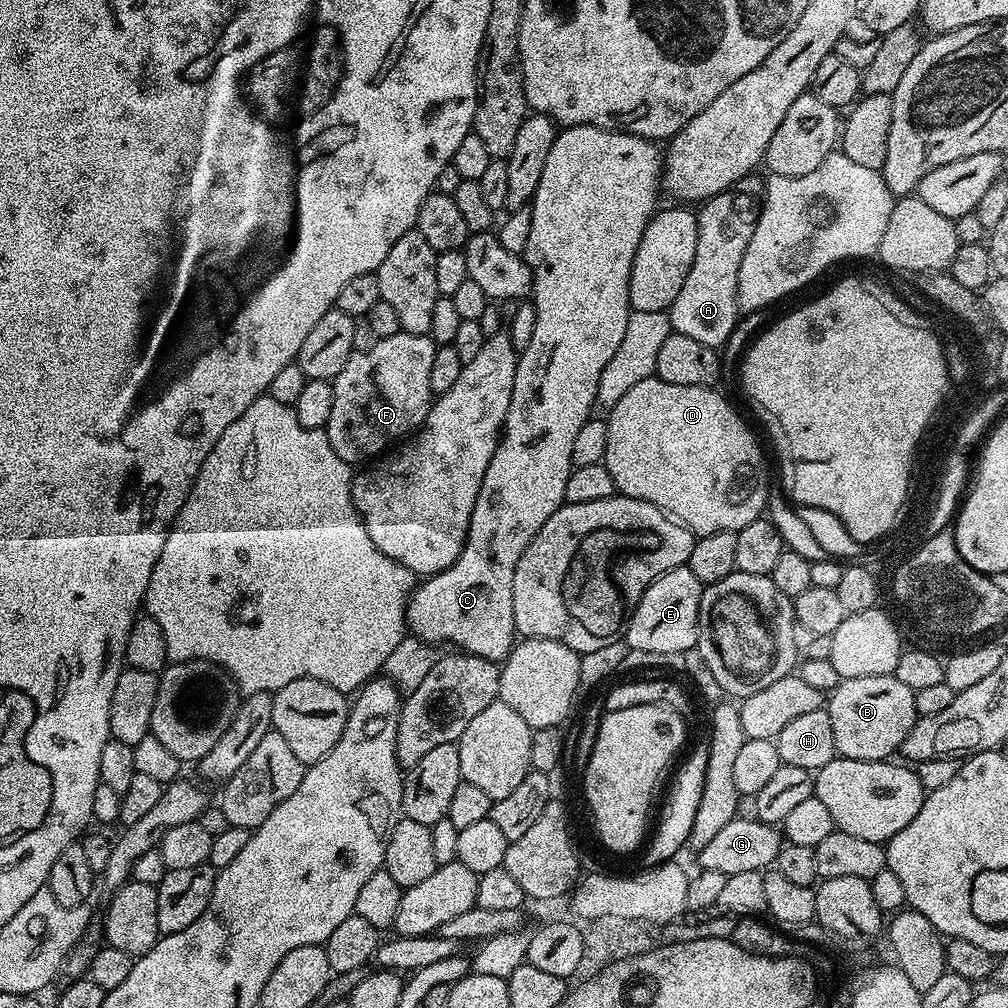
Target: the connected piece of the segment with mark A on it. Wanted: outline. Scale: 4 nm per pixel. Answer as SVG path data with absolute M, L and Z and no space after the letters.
M759 175L744 176L732 187L722 190L722 194L711 196L710 199L703 201L696 212L696 221L698 222L698 250L694 254L694 262L690 262L690 274L686 274L686 282L682 282L682 290L678 290L678 298L674 298L671 308L668 309L668 320L672 324L672 331L678 334L686 334L686 338L694 338L697 342L702 342L706 346L719 349L720 344L724 344L732 336L732 331L736 328L736 319L742 316L738 306L738 270L742 270L742 254L746 254L746 246L750 246L750 238L754 234L754 226L760 217L760 206L764 202L765 181L759 180Z

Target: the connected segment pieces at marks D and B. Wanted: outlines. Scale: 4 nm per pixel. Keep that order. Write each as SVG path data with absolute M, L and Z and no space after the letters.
M655 376L646 378L638 382L638 386L624 395L614 407L607 413L606 423L608 426L608 441L606 442L606 454L603 464L610 470L610 478L614 478L617 493L638 498L653 504L655 508L660 508L668 513L673 520L689 528L697 537L715 532L739 532L742 526L750 526L750 522L761 519L768 502L768 490L770 480L768 480L768 468L764 465L764 452L760 449L760 444L756 441L754 433L748 429L748 424L736 413L736 408L723 396L716 392L715 387L703 388L702 386L678 386L674 382L657 380Z
M895 674L841 679L839 686L832 689L826 700L826 707L830 714L830 726L834 729L834 746L837 753L851 760L888 760L895 757L900 751L906 734L910 734L910 730L917 722L915 697L916 693L912 688L906 686L906 682L898 682Z

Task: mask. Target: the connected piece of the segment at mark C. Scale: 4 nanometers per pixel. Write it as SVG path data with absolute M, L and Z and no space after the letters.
M575 124L572 128L557 131L554 146L550 146L550 154L546 157L546 167L542 170L542 178L538 178L538 190L532 196L530 207L530 238L526 249L527 267L533 274L531 303L536 306L536 329L530 337L530 346L526 346L516 361L514 374L514 390L510 398L510 410L504 419L504 430L498 446L494 450L494 458L490 458L490 466L486 466L486 478L482 478L482 490L478 490L478 502L474 502L474 514L470 514L468 538L464 549L458 558L444 572L436 572L433 576L421 579L412 589L408 598L406 613L406 628L413 637L427 645L439 646L445 640L448 644L457 644L460 650L486 650L489 660L503 661L514 647L518 633L514 626L514 570L518 566L518 558L526 550L526 546L542 530L542 526L550 518L550 514L558 511L565 503L566 478L574 467L574 438L578 430L593 415L592 408L597 407L598 378L602 378L602 370L606 370L606 362L614 358L618 345L626 334L626 322L630 305L628 291L630 290L630 270L634 262L634 254L638 250L638 242L642 242L642 234L652 217L658 211L656 199L662 196L662 148L659 143L635 136L629 132L611 132L609 128L599 128L589 124Z

